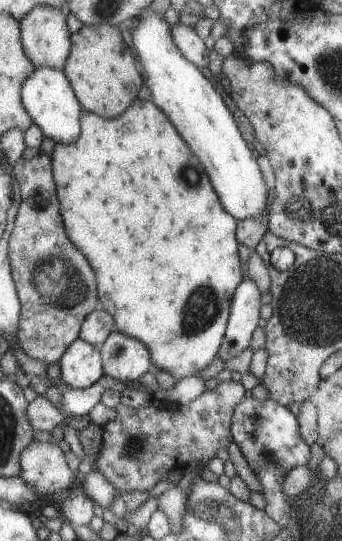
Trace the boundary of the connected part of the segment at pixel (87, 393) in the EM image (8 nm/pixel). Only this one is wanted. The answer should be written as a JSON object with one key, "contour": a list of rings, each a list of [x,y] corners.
{"contour":[[[105,375],[101,377],[99,381],[95,381],[91,386],[84,389],[67,389],[63,392],[62,396],[62,408],[67,414],[73,414],[75,416],[81,416],[87,414],[90,408],[97,404],[101,395],[107,389],[117,391],[120,393],[126,384],[124,381],[120,381],[110,376]]]}

